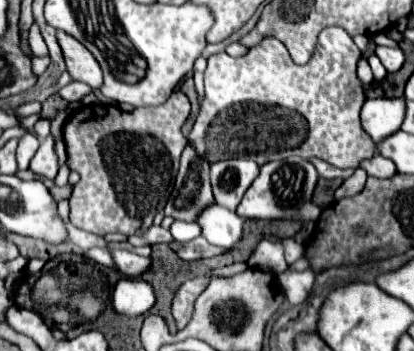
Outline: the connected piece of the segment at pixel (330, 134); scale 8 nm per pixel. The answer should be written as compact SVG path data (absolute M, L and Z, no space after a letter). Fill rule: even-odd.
M334 26L320 32L314 58L306 66L296 66L282 42L274 38L264 38L240 58L232 58L226 52L212 54L204 72L206 98L202 102L200 118L196 120L188 140L194 142L198 154L202 154L208 162L246 158L254 160L256 164L266 164L272 160L300 156L304 160L320 158L336 168L358 168L362 160L372 158L376 152L374 142L360 128L360 108L366 100L362 84L356 76L356 64L360 56L362 54L352 38L342 28ZM238 104L262 108L230 108Z

